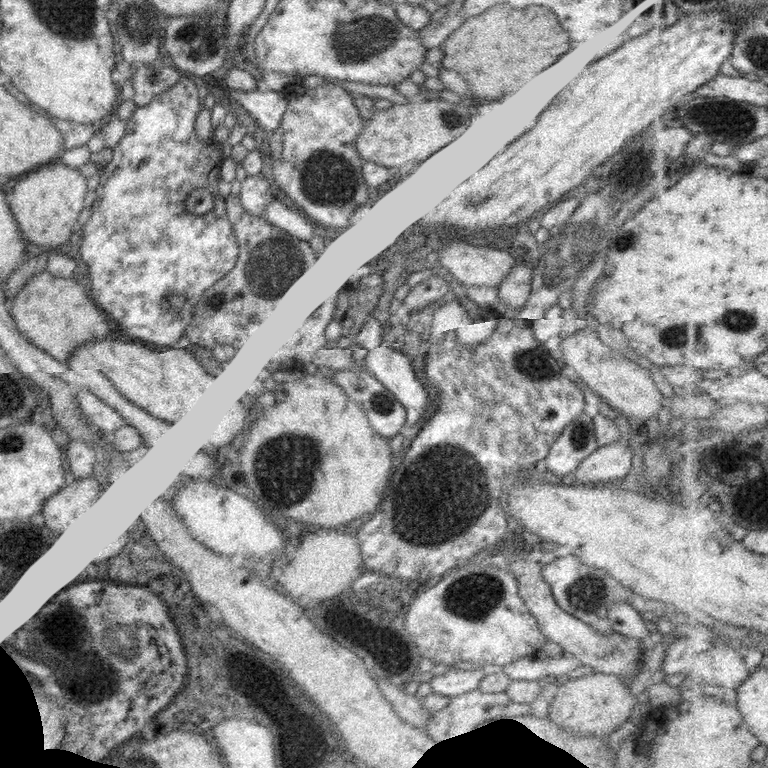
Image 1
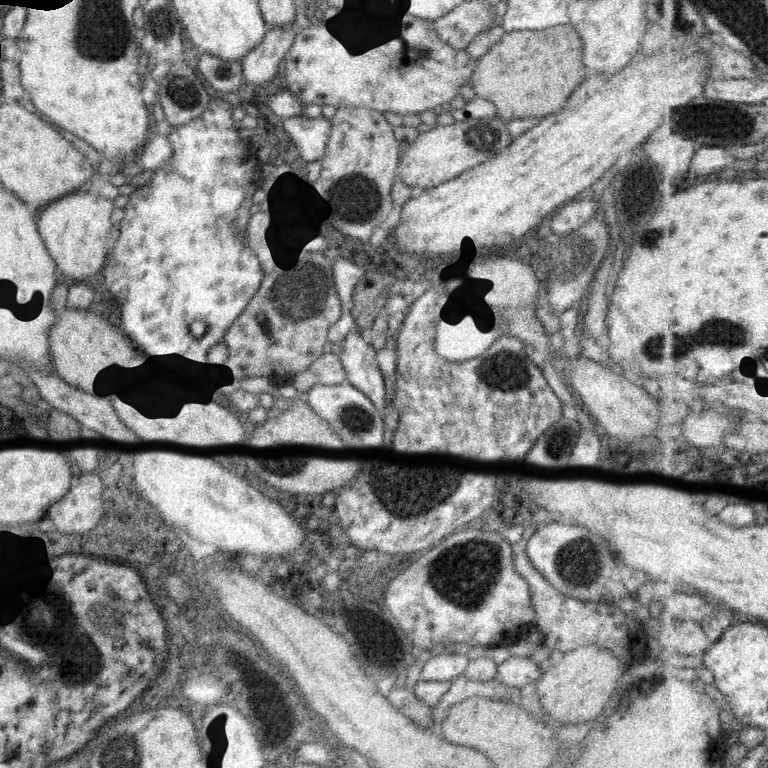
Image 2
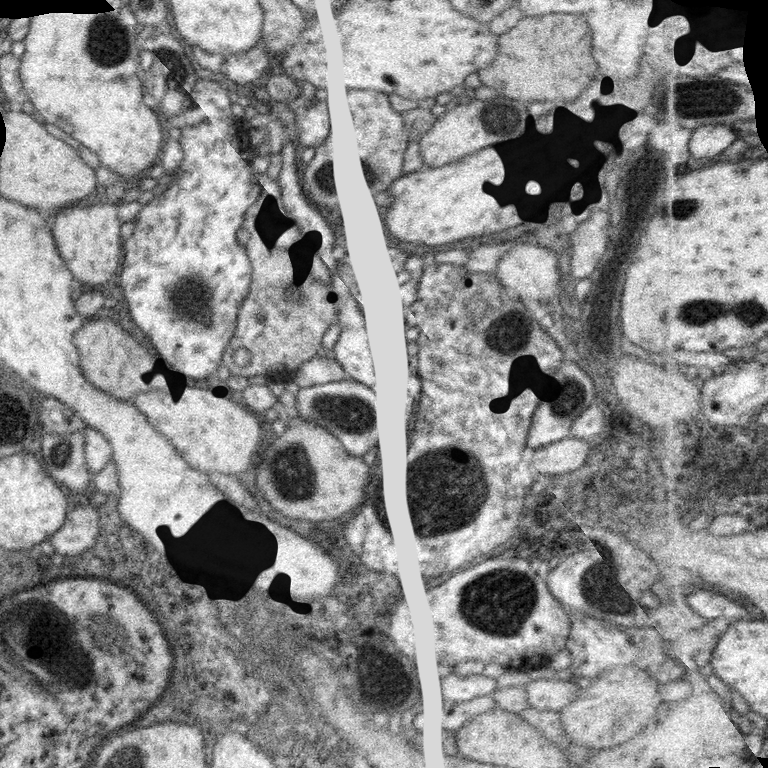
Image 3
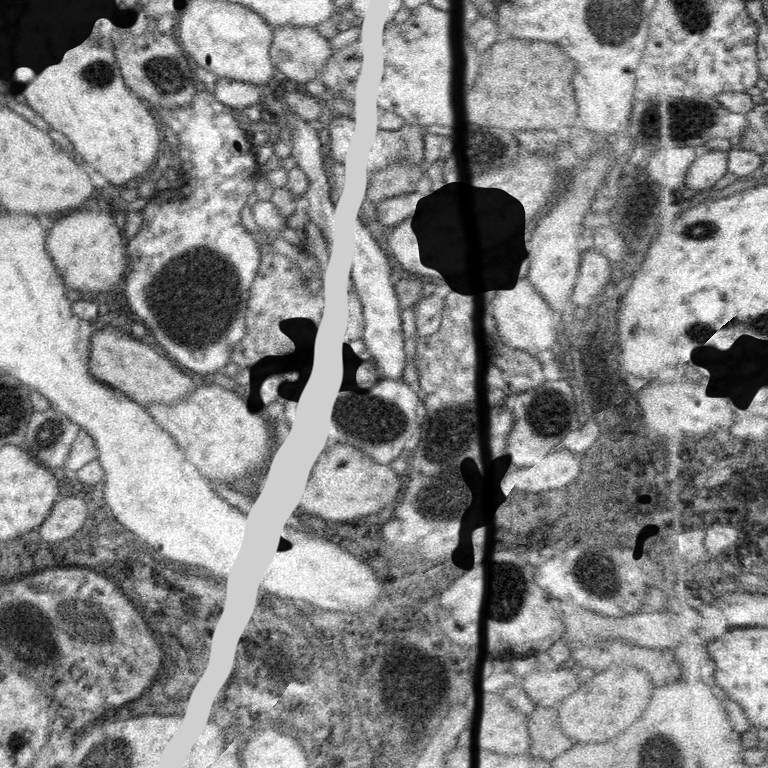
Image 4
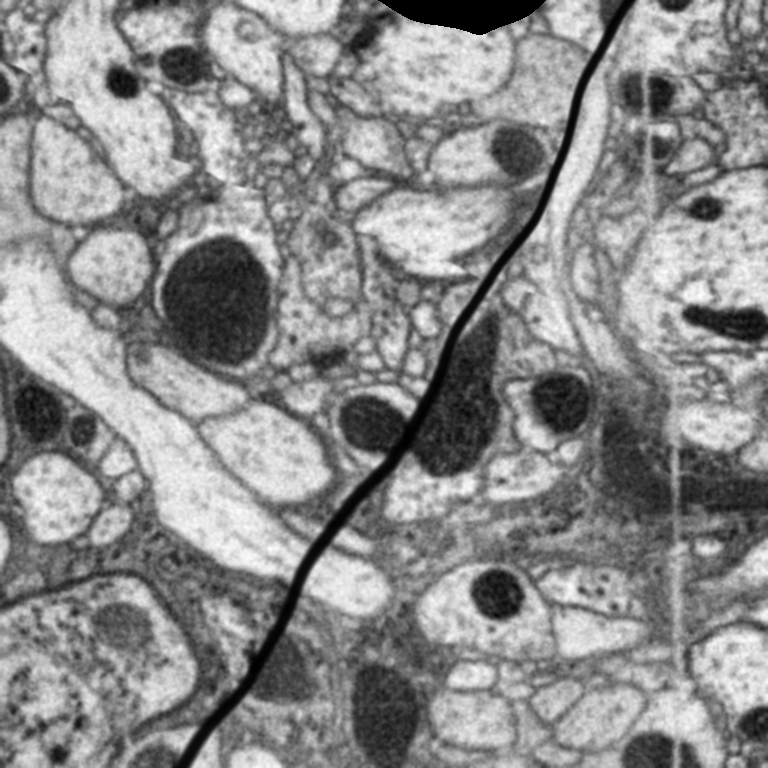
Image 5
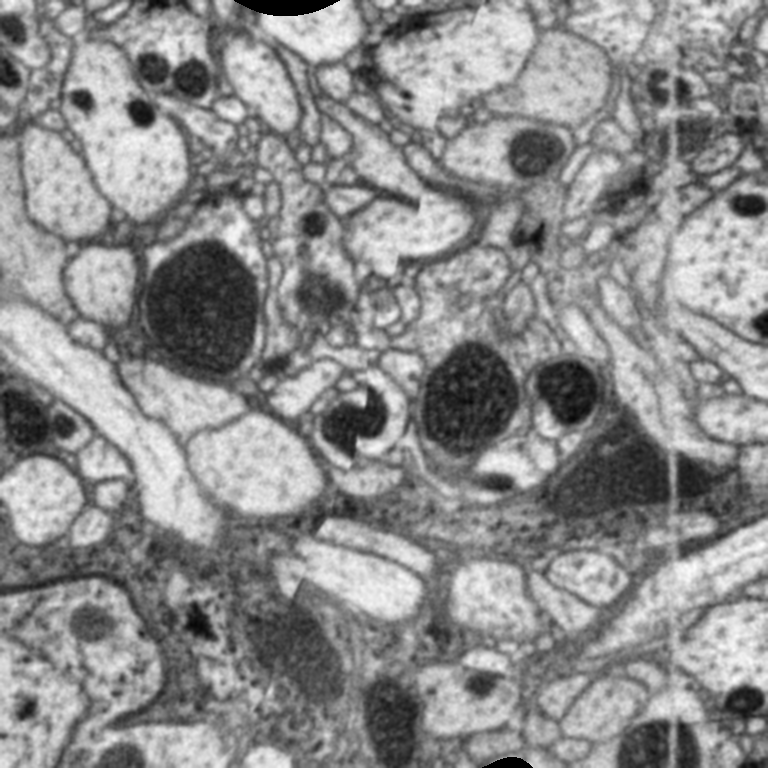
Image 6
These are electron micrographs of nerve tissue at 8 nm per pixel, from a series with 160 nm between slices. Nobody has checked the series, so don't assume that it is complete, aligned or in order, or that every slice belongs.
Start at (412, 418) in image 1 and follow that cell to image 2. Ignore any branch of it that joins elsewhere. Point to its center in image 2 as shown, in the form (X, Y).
(359, 360)

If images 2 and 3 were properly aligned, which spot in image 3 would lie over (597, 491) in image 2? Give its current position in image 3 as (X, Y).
(600, 500)

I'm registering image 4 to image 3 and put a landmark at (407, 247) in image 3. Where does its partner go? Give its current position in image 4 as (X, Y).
(419, 271)

